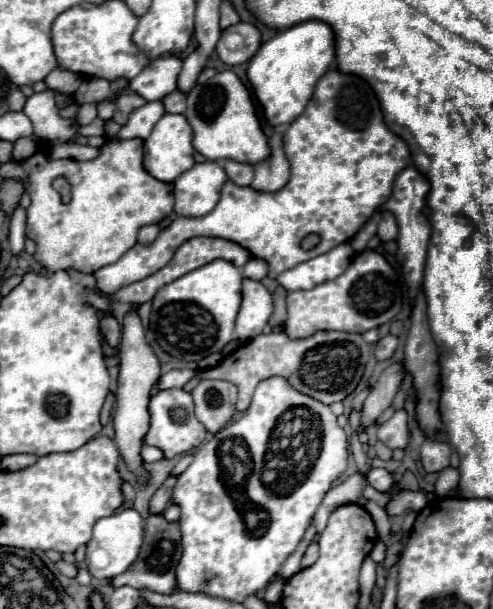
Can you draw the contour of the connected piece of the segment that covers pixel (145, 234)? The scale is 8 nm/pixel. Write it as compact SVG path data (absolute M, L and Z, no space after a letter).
M154 224L154 226L144 226L144 228L140 230L140 234L138 234L138 242L144 244L144 246L146 246L146 244L152 244L152 242L156 240L158 232L160 232L158 224Z

